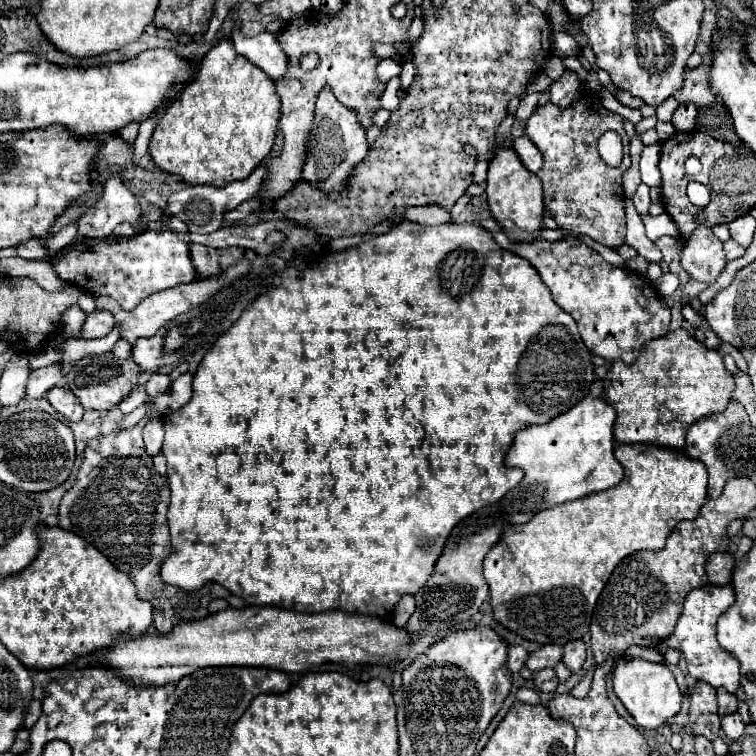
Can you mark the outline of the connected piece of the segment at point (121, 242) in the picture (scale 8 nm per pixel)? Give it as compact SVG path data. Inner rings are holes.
M150 229L138 233L138 239L80 239L52 255L48 261L58 279L80 287L94 297L112 297L126 311L134 309L152 293L190 283L196 277L188 243L172 229Z

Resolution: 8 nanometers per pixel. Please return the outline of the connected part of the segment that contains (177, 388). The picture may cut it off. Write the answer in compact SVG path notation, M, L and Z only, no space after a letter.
M184 373L170 385L168 395L160 395L156 399L147 397L146 402L158 405L158 411L166 415L168 411L176 411L184 407L190 401L190 395L192 395L192 375Z

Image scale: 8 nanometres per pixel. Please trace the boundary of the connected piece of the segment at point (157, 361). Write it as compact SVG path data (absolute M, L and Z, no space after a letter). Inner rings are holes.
M162 327L154 337L138 339L138 343L134 343L132 359L142 367L142 371L154 371L158 367L172 365L178 359L176 353L174 355L166 353L164 349L166 337L168 337L168 327Z

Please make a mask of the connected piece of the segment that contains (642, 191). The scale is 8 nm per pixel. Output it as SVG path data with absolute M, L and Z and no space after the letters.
M640 183L638 189L632 195L632 201L634 201L638 213L640 215L646 215L648 213L648 207L650 207L650 187L646 187L644 183Z

